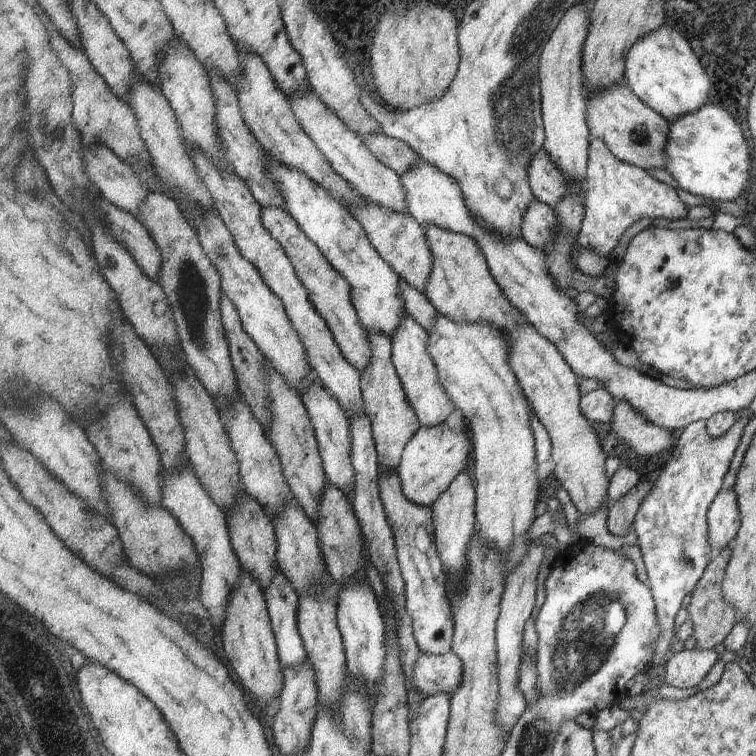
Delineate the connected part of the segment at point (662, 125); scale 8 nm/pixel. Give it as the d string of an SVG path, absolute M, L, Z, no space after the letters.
M627 82L587 96L588 126L593 137L602 139L617 158L643 170L665 168L666 148L670 140L670 124L663 115L644 103Z

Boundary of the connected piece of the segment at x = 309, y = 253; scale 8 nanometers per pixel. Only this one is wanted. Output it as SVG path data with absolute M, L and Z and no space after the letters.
M265 206L262 208L261 220L267 231L281 244L287 257L291 260L297 276L311 298L311 303L317 312L329 324L333 337L339 344L342 356L357 368L360 372L367 370L371 365L370 335L360 322L358 311L355 310L353 292L349 280L331 266L327 256L319 249L319 246L307 236L299 226L299 222L287 212L286 209L277 206Z

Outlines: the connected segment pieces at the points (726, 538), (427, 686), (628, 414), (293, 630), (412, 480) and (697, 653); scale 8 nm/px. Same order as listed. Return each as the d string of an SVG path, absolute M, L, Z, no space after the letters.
M732 488L723 489L715 496L707 513L710 547L714 551L727 548L734 540L740 525L740 514Z
M420 652L415 662L413 684L423 696L435 696L441 692L455 694L463 682L463 664L449 652L445 655L431 655Z
M617 402L612 418L611 427L631 450L642 456L661 454L671 448L674 451L671 431L661 428L647 420L642 413L635 410L630 403Z
M283 570L275 574L271 586L265 590L274 636L278 639L279 659L284 670L299 666L308 658L305 644L298 630L299 598L297 588Z
M447 424L439 426L420 426L418 434L411 438L397 468L403 493L406 498L420 506L433 506L455 478L463 473L469 462L469 436L464 428L460 432L451 430Z
M683 649L667 662L665 683L675 688L693 688L709 672L715 660L715 652L711 649Z

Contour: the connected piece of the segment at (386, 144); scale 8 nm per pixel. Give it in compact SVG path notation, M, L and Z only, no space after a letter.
M364 133L359 136L381 163L385 163L387 167L401 176L407 174L419 162L420 157L401 140L384 133L372 133L371 135Z

